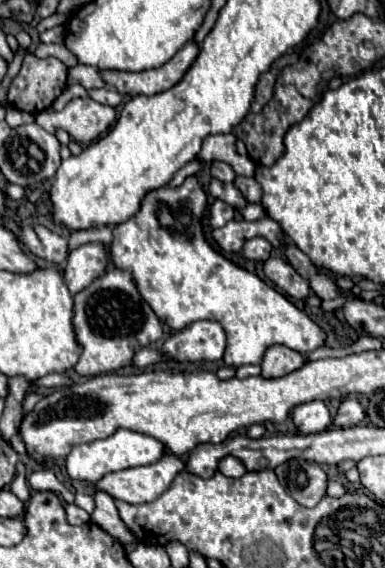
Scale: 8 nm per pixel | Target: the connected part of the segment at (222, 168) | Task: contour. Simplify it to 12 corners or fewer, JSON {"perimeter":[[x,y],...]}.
{"perimeter":[[214,161],[212,177],[232,183],[236,173],[228,163]]}

